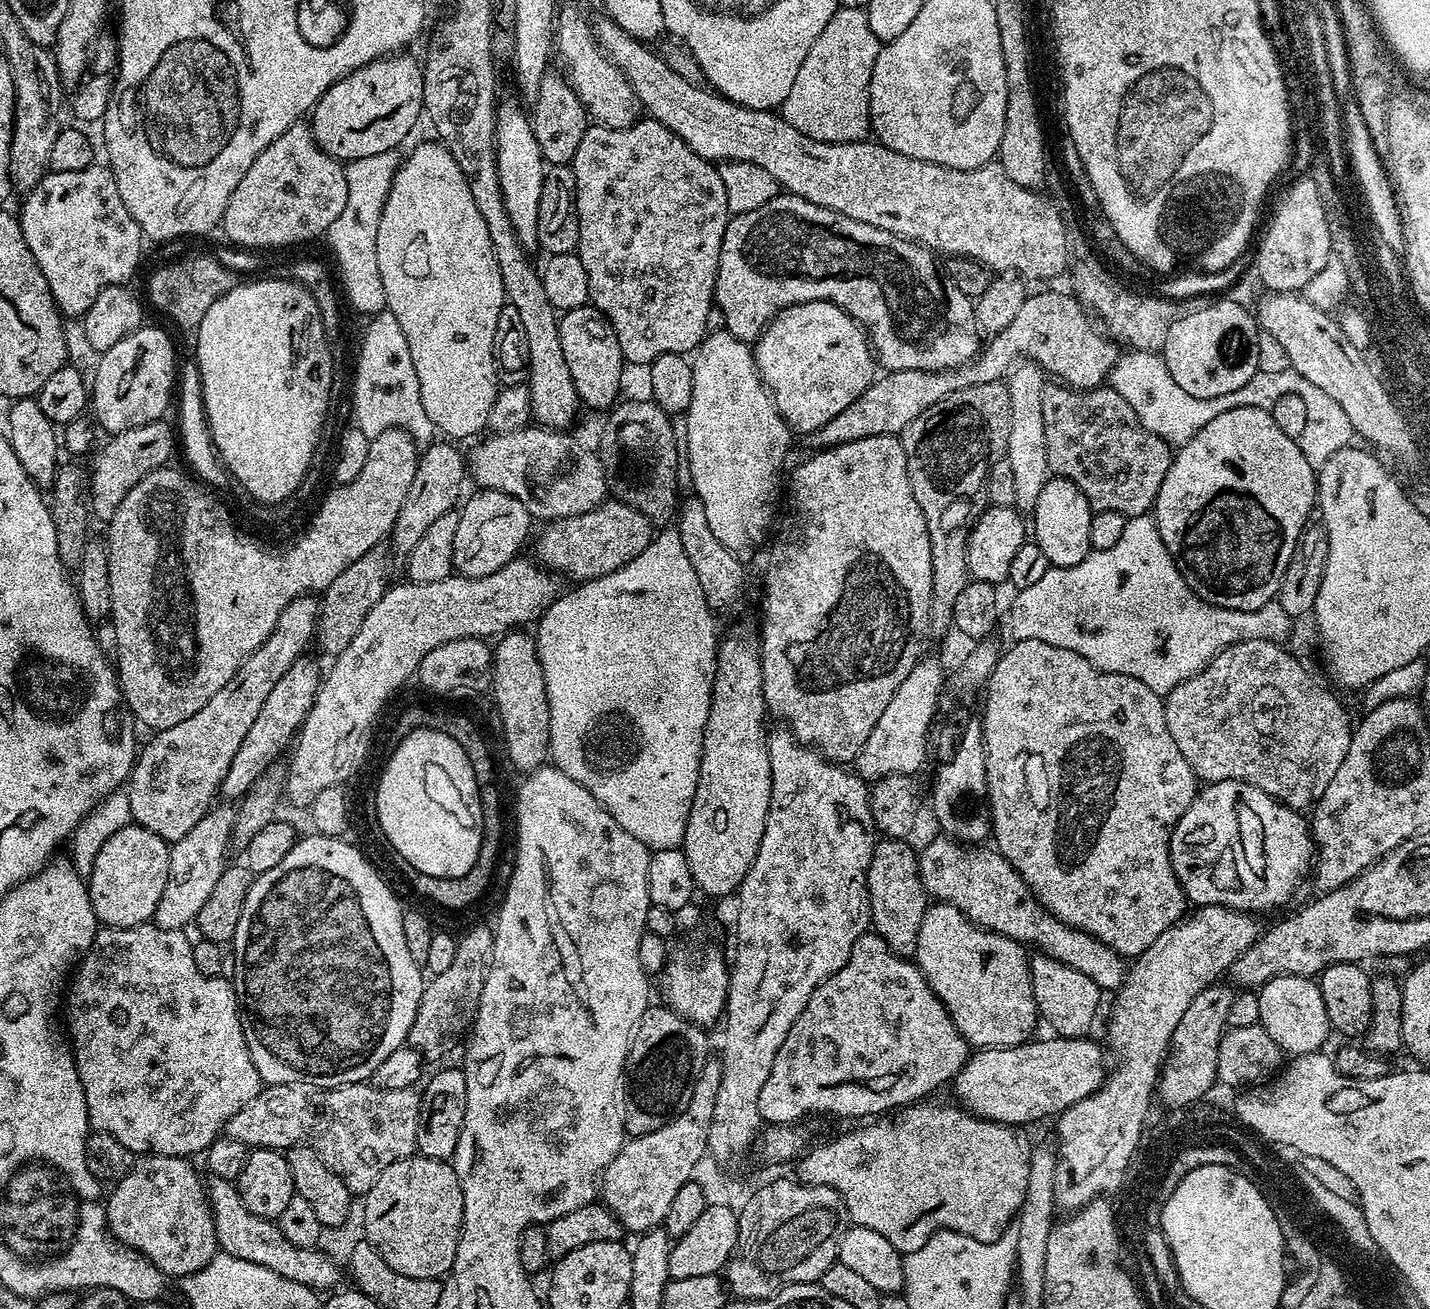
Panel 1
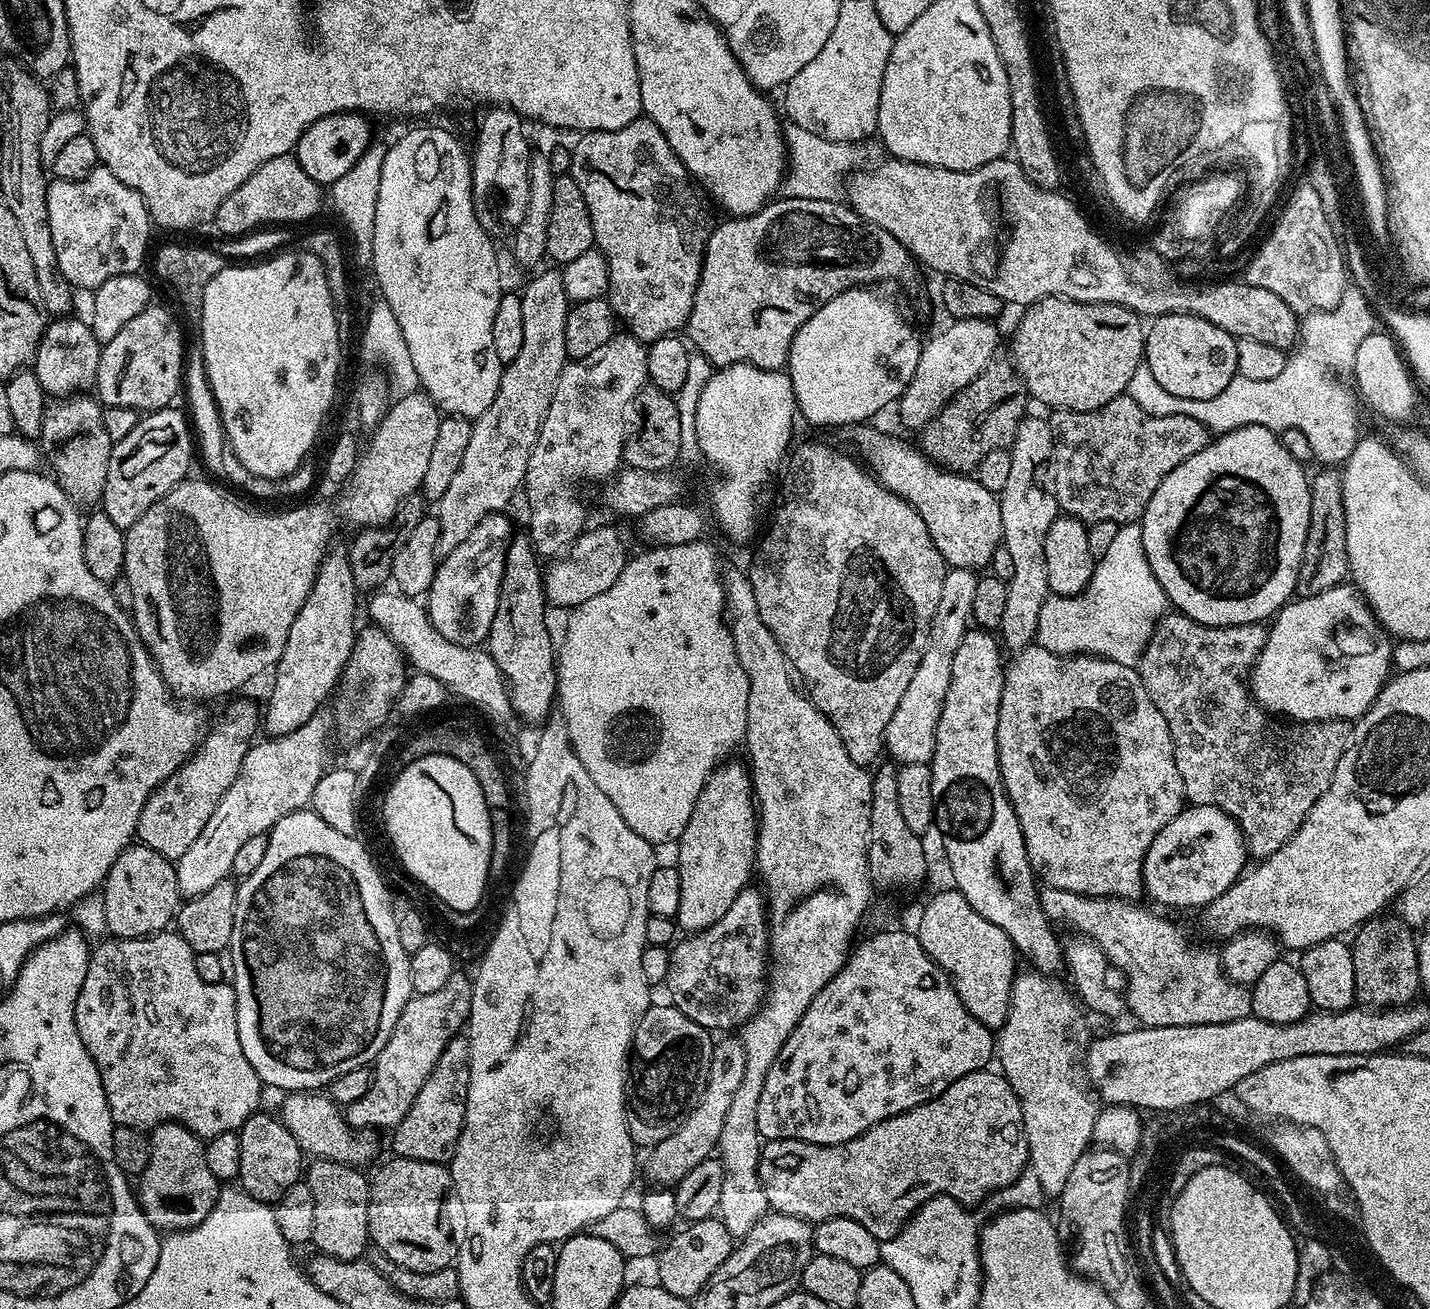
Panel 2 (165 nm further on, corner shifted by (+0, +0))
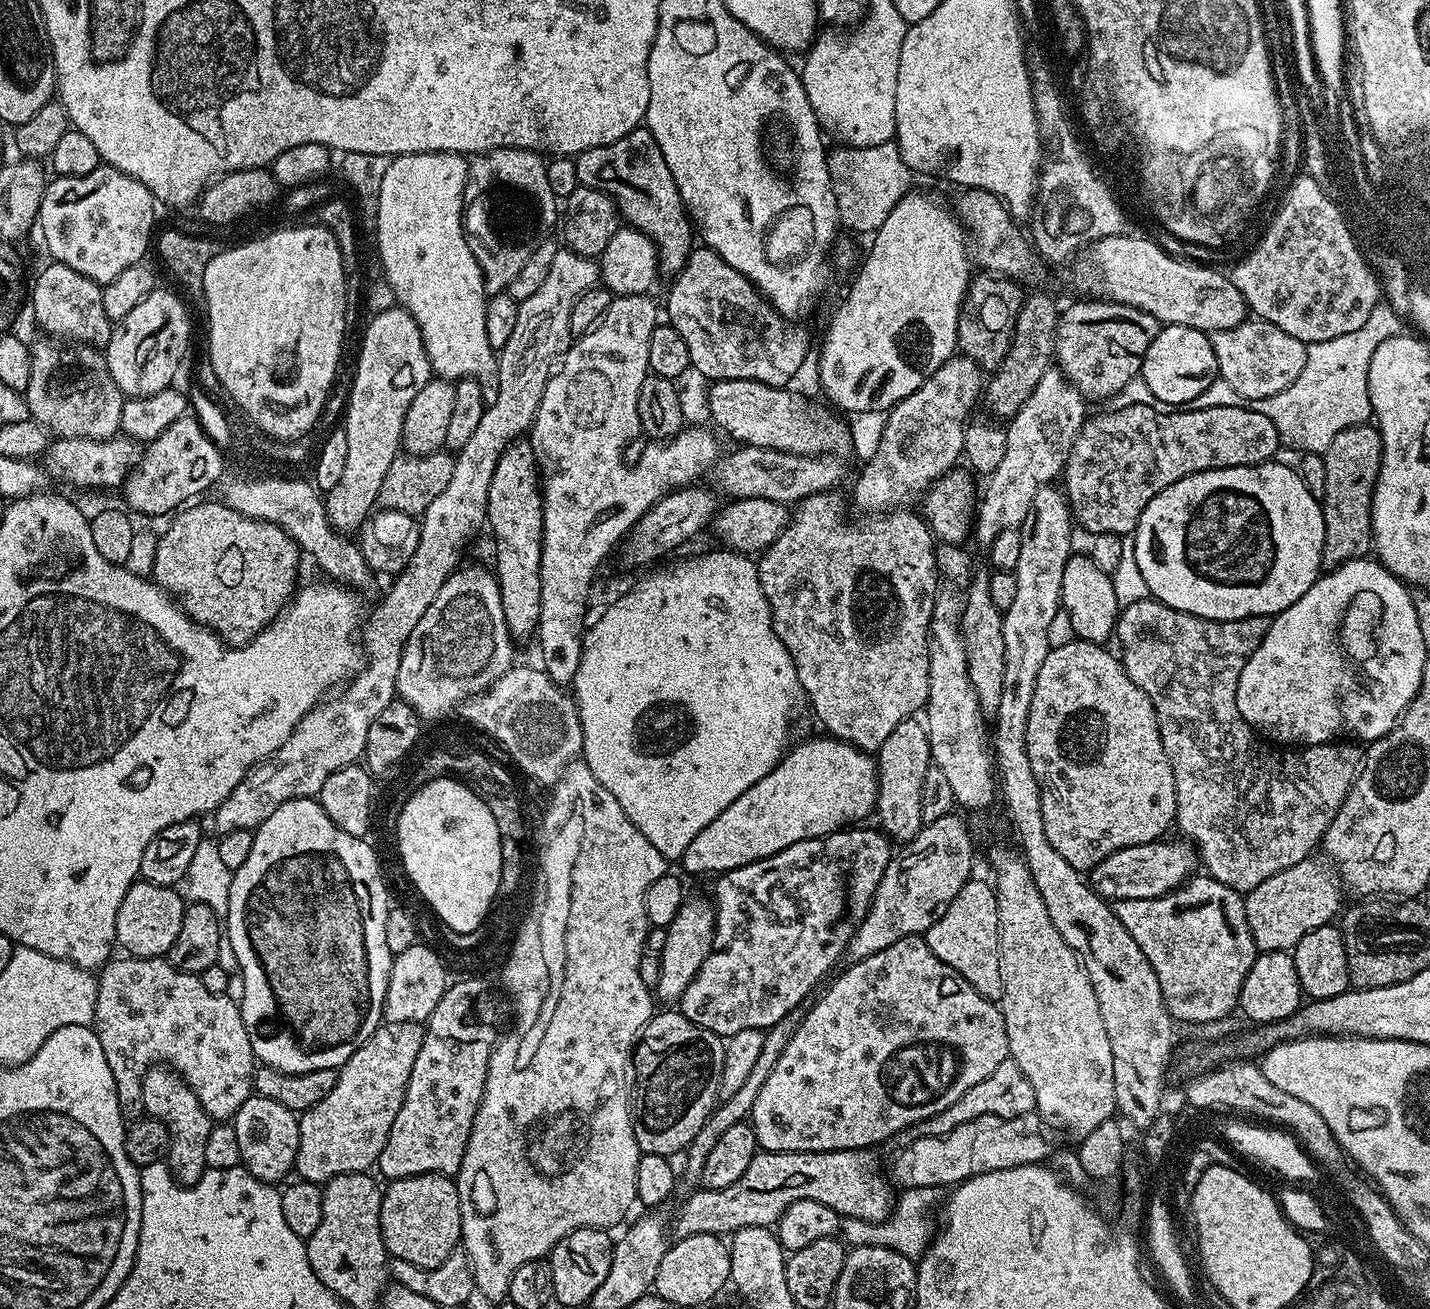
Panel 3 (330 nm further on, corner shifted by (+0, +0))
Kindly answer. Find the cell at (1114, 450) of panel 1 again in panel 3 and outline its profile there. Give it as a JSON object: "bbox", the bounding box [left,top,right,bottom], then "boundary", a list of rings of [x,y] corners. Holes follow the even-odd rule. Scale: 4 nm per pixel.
{"bbox":[1062,403,1282,537],"boundary":[[[1235,403],[1213,408],[1189,407],[1187,410],[1170,410],[1166,414],[1158,414],[1158,410],[1150,410],[1150,406],[1141,404],[1125,404],[1117,409],[1117,412],[1089,415],[1085,419],[1064,463],[1062,488],[1068,507],[1072,510],[1073,521],[1079,527],[1081,524],[1088,534],[1109,532],[1127,537],[1127,532],[1128,535],[1135,533],[1142,510],[1146,510],[1150,498],[1166,490],[1166,486],[1174,486],[1174,482],[1202,470],[1267,464],[1282,448],[1274,422],[1270,422],[1270,418],[1256,406]]]}

